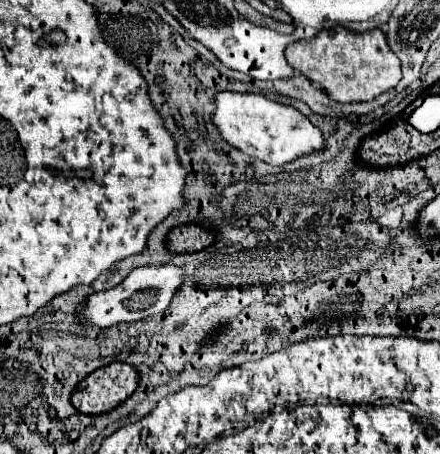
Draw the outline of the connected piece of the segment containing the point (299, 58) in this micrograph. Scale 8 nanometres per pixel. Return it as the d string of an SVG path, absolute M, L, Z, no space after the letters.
M334 27L320 31L314 39L296 41L286 47L288 63L298 69L312 83L318 83L326 95L336 103L372 101L384 91L398 85L402 79L400 61L386 43L386 35L380 29L366 33L354 33L346 27Z

